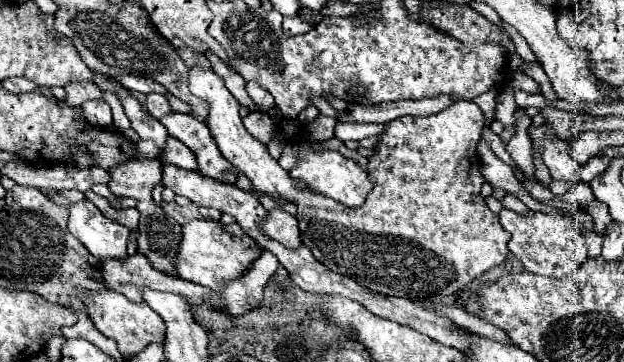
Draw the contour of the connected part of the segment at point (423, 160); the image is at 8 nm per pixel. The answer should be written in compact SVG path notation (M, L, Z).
M201 67L189 69L189 89L193 95L209 101L211 109L207 125L223 157L251 179L255 191L297 205L301 241L327 269L349 275L363 287L381 295L421 301L441 299L459 291L475 277L503 263L509 255L507 241L511 237L501 227L499 217L485 205L485 199L481 197L481 185L485 183L485 177L479 171L481 159L477 153L477 143L481 139L485 119L481 109L473 101L457 101L449 109L429 117L397 117L393 121L387 121L385 131L379 135L379 141L375 145L375 155L367 157L367 173L373 179L375 187L361 207L347 207L321 193L305 189L301 181L293 181L289 177L289 171L285 171L269 155L267 147L251 137L251 133L243 127L239 115L241 105L229 93L221 77L215 75L215 71L205 71Z

